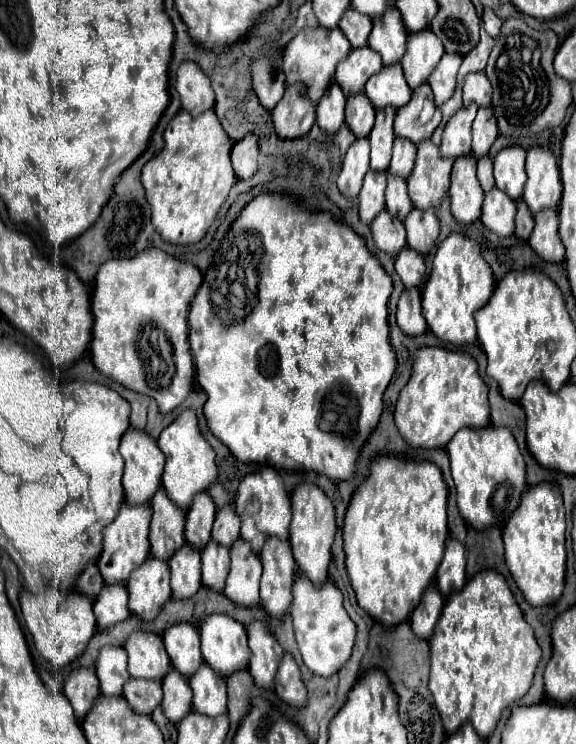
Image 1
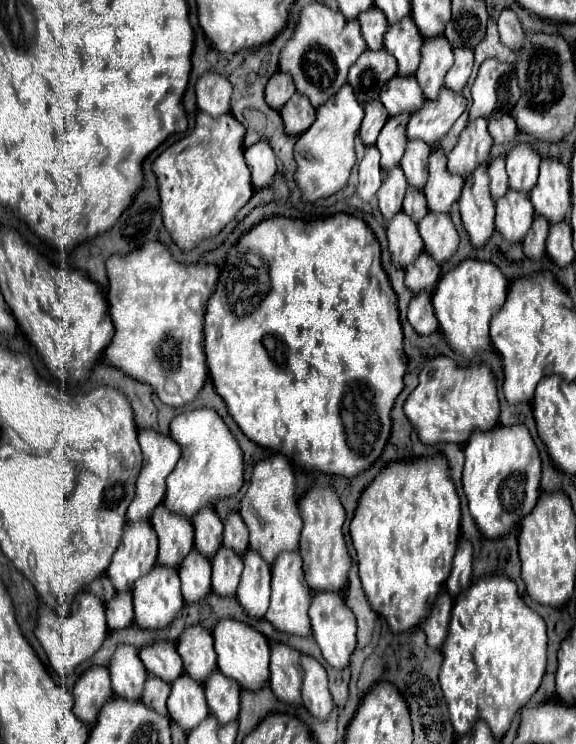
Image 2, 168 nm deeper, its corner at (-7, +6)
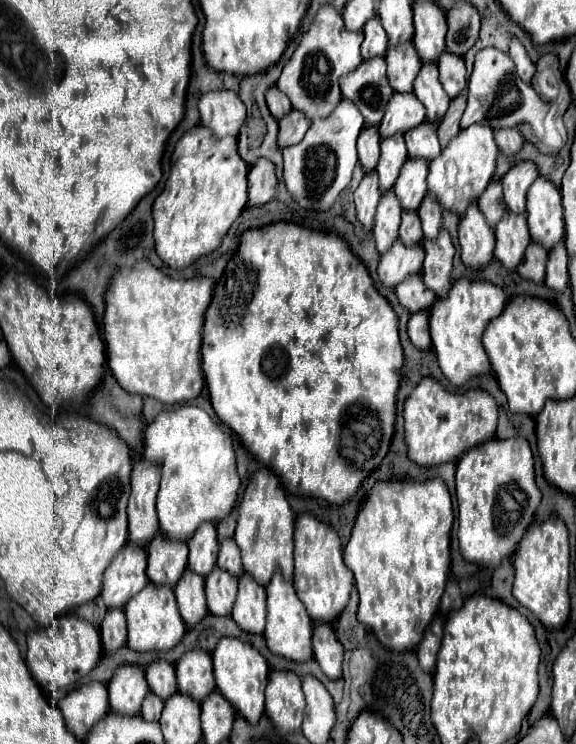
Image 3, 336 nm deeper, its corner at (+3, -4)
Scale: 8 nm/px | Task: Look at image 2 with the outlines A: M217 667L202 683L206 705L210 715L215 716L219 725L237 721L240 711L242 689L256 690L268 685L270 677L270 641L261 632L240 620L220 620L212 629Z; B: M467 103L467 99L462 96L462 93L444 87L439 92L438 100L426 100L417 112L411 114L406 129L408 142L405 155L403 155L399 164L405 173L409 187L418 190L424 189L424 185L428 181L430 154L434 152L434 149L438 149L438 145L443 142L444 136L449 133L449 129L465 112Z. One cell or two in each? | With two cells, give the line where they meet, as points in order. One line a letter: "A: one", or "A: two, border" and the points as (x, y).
A: two, border (218, 671), (230, 677), (241, 689)
B: two, border (408, 139), (420, 139), (433, 149)

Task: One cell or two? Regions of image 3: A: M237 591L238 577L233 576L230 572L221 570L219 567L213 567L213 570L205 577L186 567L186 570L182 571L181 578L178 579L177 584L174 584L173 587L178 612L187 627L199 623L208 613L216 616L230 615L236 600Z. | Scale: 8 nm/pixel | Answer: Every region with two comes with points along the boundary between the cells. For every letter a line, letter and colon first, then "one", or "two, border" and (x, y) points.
A: two, border (205, 577), (203, 591), (208, 612)

